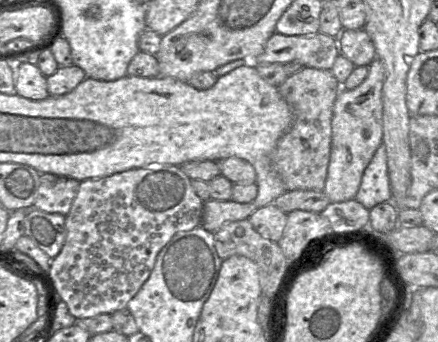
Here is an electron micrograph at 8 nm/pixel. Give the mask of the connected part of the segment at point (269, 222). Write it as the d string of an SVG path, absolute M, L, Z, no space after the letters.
M270 203L255 210L247 219L262 237L277 243L282 238L287 214Z

